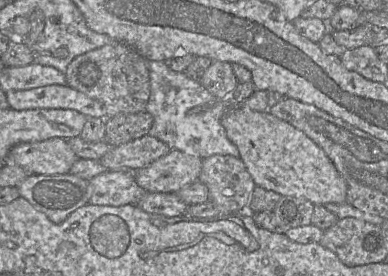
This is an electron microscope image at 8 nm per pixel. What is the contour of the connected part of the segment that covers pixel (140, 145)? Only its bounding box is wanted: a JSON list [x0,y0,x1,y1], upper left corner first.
[99,134,170,172]

